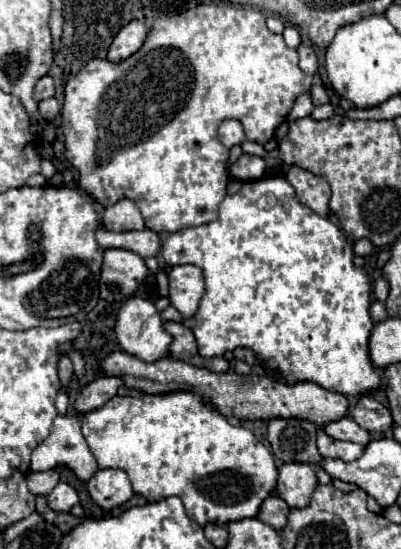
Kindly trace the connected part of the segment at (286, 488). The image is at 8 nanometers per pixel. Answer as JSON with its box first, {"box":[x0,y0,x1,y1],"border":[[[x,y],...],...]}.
{"box":[277,463,317,507],"border":[[[285,463],[279,467],[277,495],[289,507],[307,507],[317,487],[315,467],[309,463]]]}

